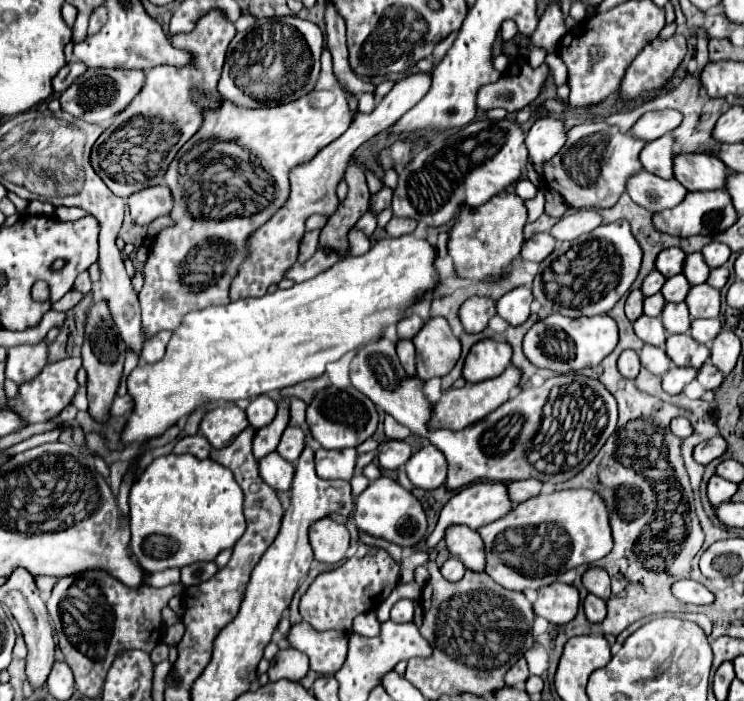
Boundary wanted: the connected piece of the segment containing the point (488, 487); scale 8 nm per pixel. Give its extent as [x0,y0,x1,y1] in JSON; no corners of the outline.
[427,483,513,549]

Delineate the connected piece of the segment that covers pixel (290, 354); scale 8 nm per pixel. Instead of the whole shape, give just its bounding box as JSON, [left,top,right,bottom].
[121,237,437,445]

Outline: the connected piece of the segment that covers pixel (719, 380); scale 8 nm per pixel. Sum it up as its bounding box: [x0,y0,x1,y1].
[697,363,725,391]

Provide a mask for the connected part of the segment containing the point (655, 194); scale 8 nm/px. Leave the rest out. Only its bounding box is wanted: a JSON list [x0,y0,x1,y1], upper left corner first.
[627,171,689,213]

